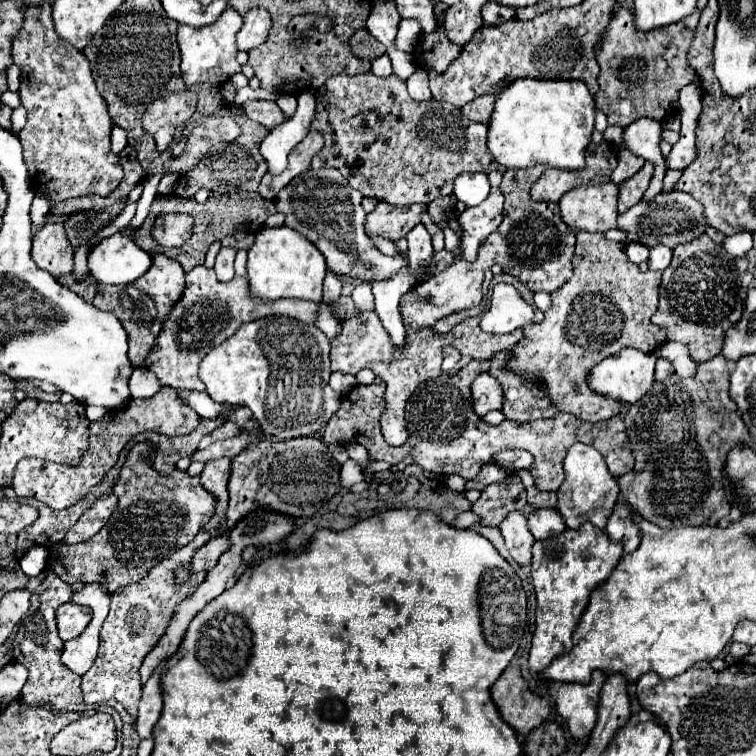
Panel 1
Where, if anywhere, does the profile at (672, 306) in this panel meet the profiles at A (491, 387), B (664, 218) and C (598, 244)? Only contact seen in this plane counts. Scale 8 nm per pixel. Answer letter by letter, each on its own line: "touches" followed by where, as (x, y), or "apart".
A: apart
B: touches (690, 241)
C: touches (654, 313)

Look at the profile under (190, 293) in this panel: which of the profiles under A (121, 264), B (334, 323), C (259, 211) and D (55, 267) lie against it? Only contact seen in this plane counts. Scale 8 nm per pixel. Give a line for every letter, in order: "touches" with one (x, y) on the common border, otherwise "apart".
A: apart
B: touches (315, 313)
C: touches (194, 267)
D: apart

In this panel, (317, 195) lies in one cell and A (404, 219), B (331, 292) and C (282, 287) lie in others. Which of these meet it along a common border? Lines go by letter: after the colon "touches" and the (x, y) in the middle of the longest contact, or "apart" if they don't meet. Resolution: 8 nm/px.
A: touches (363, 226)
B: touches (336, 274)
C: touches (310, 242)

